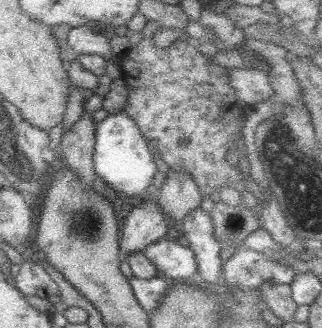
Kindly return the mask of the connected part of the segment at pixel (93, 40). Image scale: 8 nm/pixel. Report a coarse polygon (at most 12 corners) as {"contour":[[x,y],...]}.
{"contour":[[86,25],[72,27],[63,41],[78,55],[111,61],[110,40]]}

